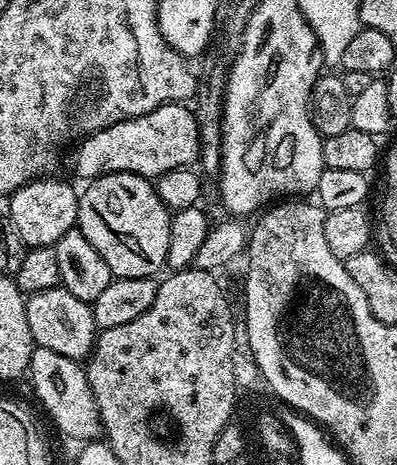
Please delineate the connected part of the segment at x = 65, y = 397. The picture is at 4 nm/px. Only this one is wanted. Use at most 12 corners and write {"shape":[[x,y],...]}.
{"shape":[[34,347],[29,379],[65,436],[93,442],[101,415],[86,369]]}

